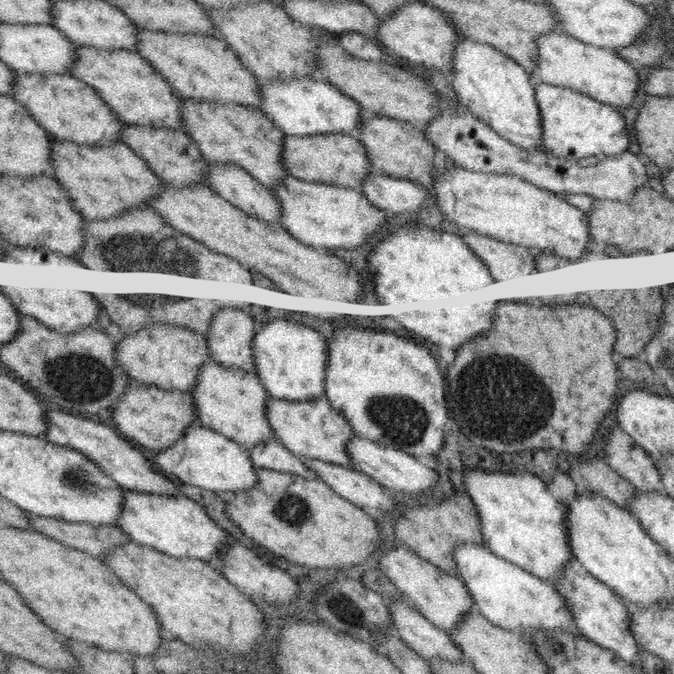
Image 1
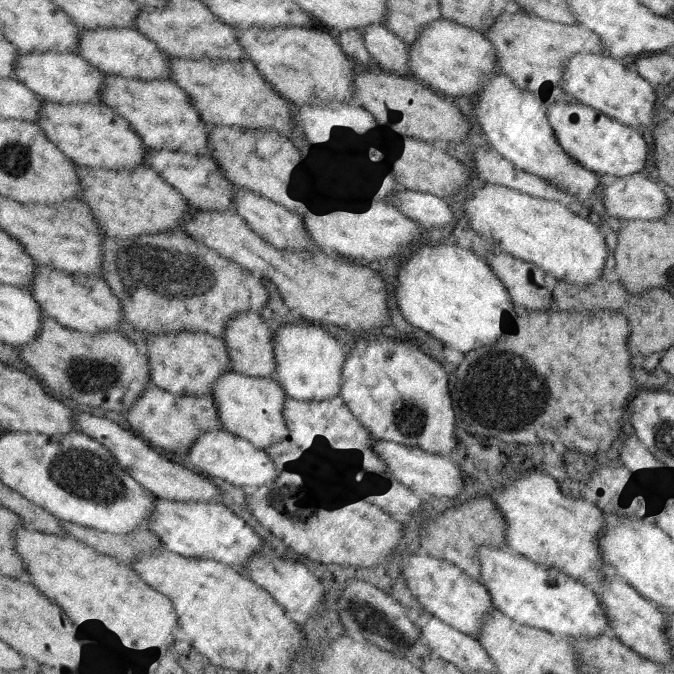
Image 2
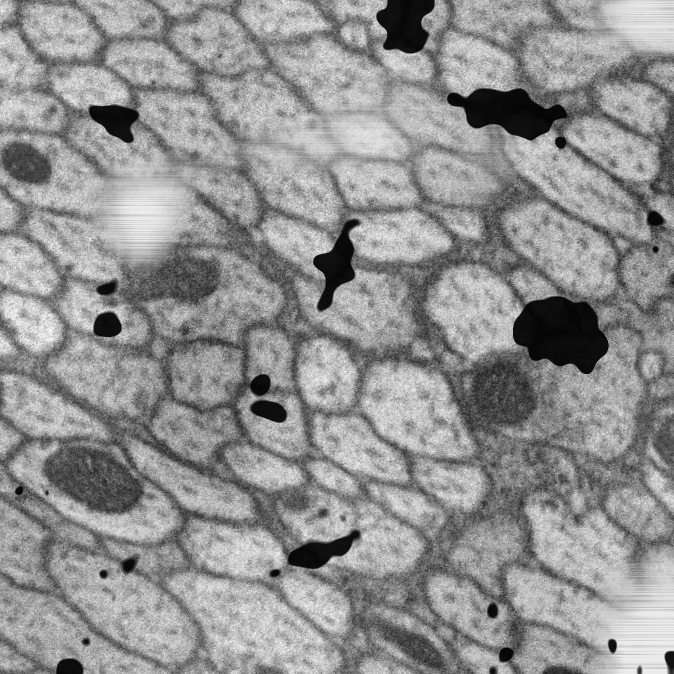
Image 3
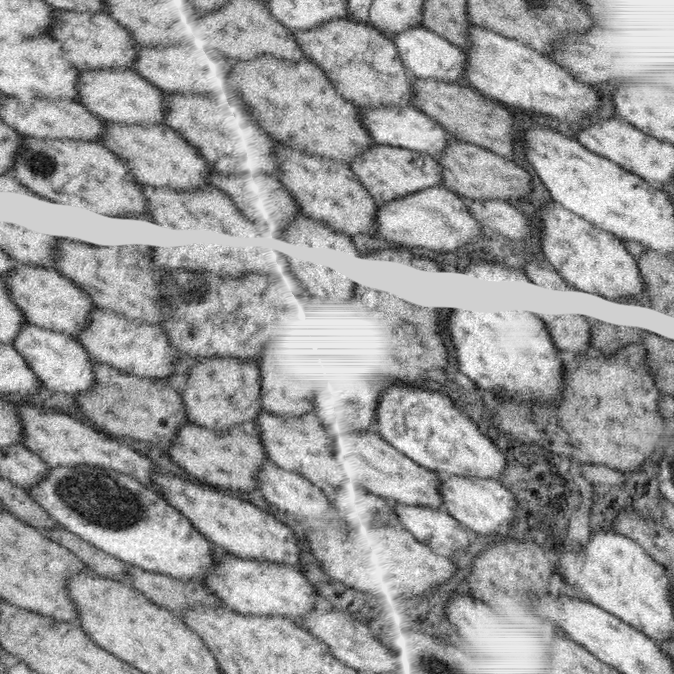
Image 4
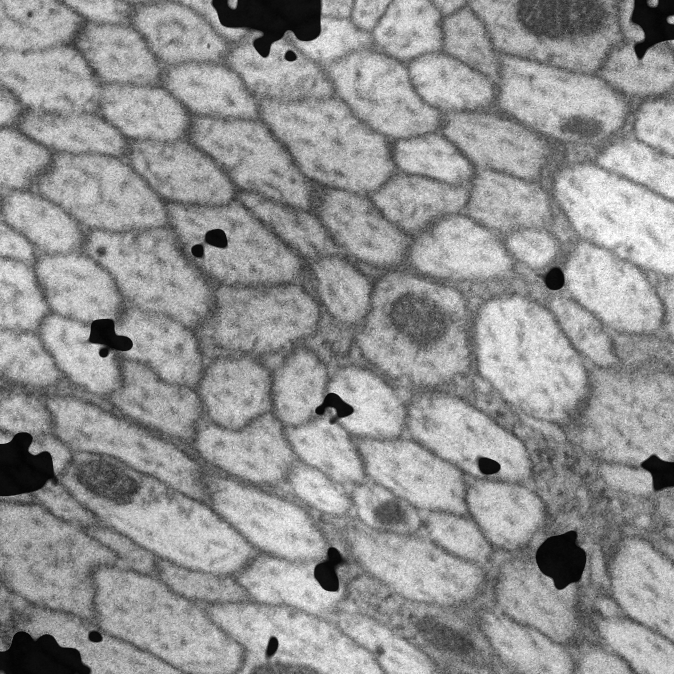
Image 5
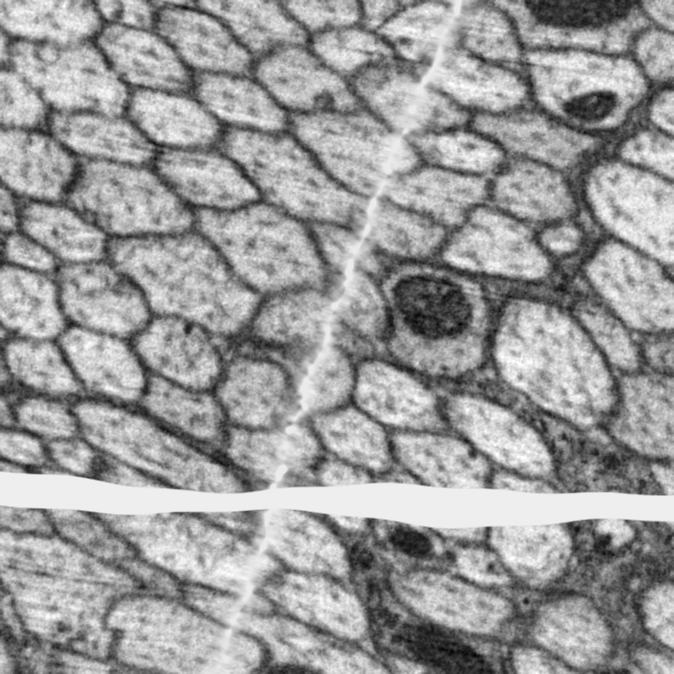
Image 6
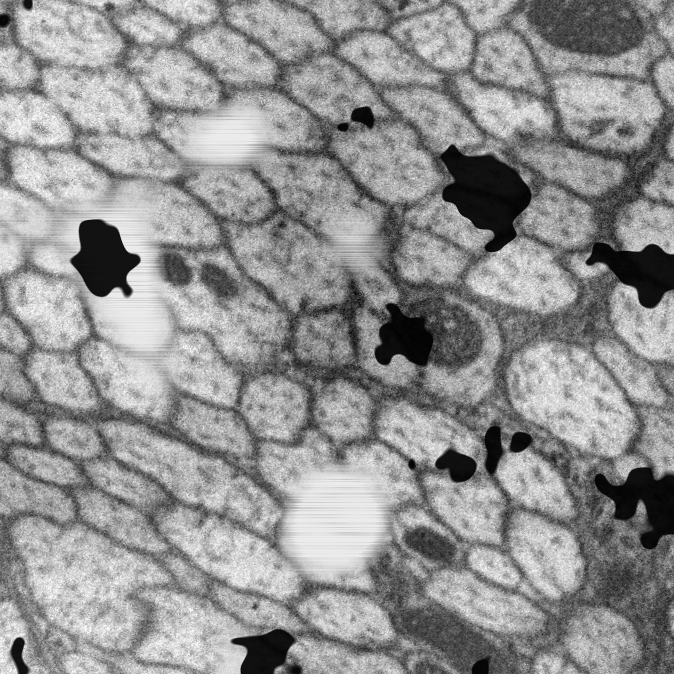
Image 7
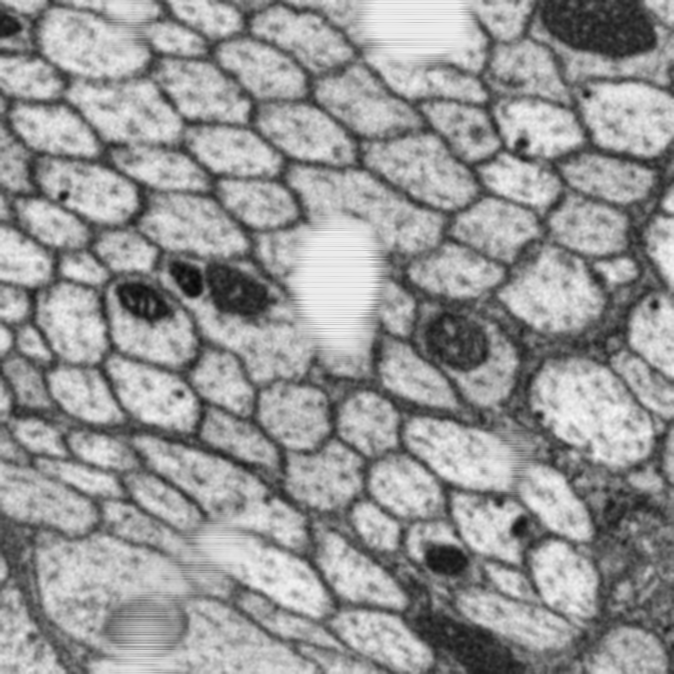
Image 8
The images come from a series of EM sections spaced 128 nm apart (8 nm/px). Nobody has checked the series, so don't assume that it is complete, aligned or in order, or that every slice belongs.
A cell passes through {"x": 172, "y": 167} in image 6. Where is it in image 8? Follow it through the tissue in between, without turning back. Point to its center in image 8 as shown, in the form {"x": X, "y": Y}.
{"x": 258, "y": 204}

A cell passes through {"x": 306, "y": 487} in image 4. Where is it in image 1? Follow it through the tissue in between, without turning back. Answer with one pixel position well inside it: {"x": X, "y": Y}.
{"x": 204, "y": 459}

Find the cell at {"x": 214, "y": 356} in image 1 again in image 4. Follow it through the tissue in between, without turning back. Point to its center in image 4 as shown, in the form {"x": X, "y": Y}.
{"x": 287, "y": 388}

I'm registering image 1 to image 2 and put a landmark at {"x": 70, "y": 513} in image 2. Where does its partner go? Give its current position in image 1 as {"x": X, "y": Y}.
{"x": 70, "y": 521}

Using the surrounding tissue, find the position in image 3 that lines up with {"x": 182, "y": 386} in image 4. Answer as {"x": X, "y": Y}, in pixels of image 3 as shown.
{"x": 181, "y": 374}

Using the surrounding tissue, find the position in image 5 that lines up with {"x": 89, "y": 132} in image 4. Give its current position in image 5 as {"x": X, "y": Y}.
{"x": 86, "y": 136}

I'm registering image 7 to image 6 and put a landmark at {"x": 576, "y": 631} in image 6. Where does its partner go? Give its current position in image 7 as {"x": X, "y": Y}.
{"x": 575, "y": 621}

